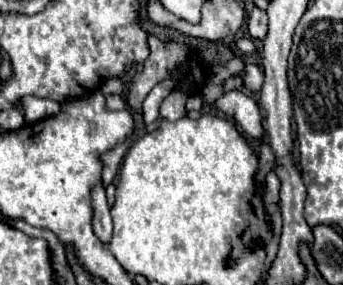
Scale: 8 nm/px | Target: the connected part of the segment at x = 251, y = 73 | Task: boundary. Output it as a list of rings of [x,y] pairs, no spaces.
[[[246,64],[244,70],[238,74],[244,82],[244,88],[250,90],[250,92],[258,92],[262,88],[262,80],[264,80],[264,74],[262,70],[256,66],[256,64]]]

